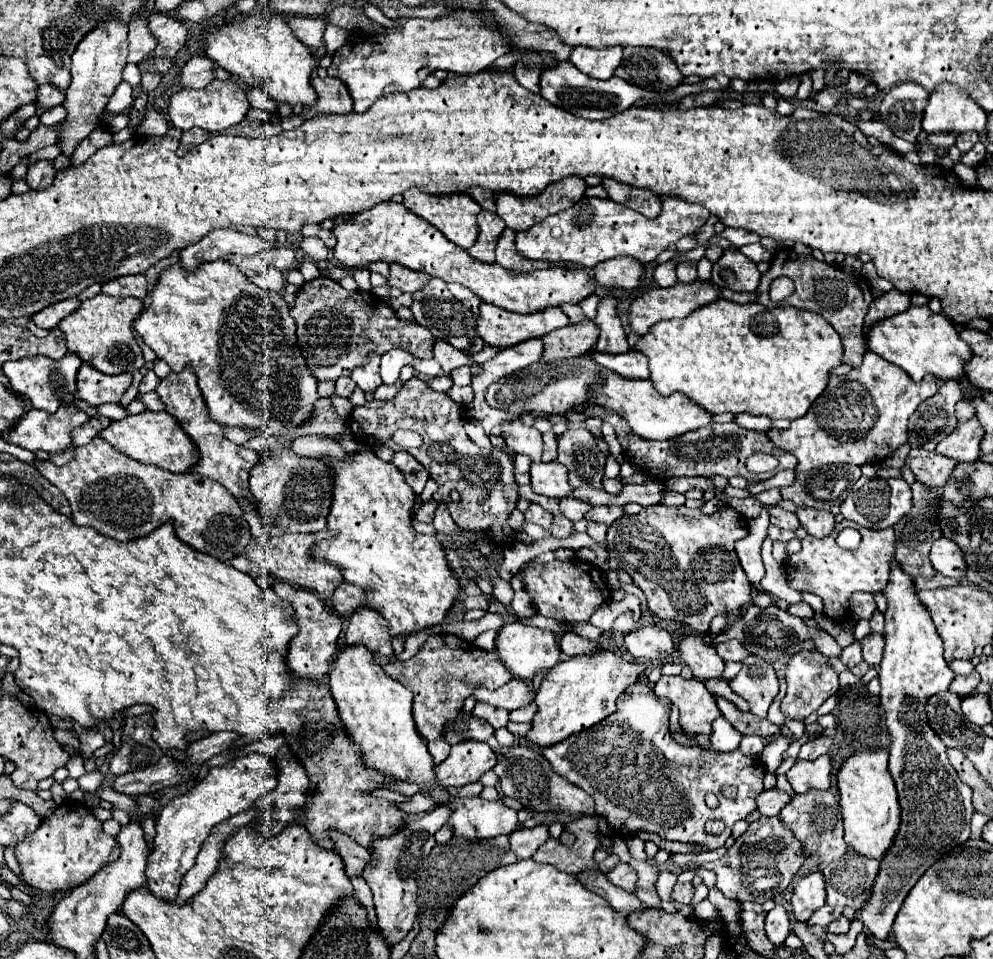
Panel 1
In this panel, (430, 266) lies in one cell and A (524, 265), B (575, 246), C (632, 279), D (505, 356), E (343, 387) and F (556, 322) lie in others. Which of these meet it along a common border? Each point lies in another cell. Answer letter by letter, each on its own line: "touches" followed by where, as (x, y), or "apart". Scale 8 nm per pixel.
A: touches (519, 271)
B: touches (560, 263)
C: touches (594, 278)
D: apart
E: apart
F: touches (516, 312)

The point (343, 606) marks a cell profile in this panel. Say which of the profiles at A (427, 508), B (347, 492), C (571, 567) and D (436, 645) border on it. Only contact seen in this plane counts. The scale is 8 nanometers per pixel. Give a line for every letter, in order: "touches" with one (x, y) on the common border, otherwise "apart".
A: apart
B: touches (358, 587)
C: apart
D: apart

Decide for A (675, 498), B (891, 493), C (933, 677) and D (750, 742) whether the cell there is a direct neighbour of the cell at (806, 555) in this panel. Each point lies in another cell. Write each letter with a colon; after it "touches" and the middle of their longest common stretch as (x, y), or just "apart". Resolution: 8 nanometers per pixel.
A: apart
B: touches (866, 527)
C: touches (889, 576)
D: apart

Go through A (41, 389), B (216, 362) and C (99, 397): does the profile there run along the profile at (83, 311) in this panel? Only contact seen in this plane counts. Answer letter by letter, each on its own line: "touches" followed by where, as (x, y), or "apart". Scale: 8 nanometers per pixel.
A: touches (77, 355)
B: touches (134, 320)
C: touches (105, 373)

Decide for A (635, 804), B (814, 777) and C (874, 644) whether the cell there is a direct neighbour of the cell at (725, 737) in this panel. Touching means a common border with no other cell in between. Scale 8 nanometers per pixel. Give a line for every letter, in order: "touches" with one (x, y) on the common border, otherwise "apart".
A: touches (722, 751)
B: apart
C: apart

